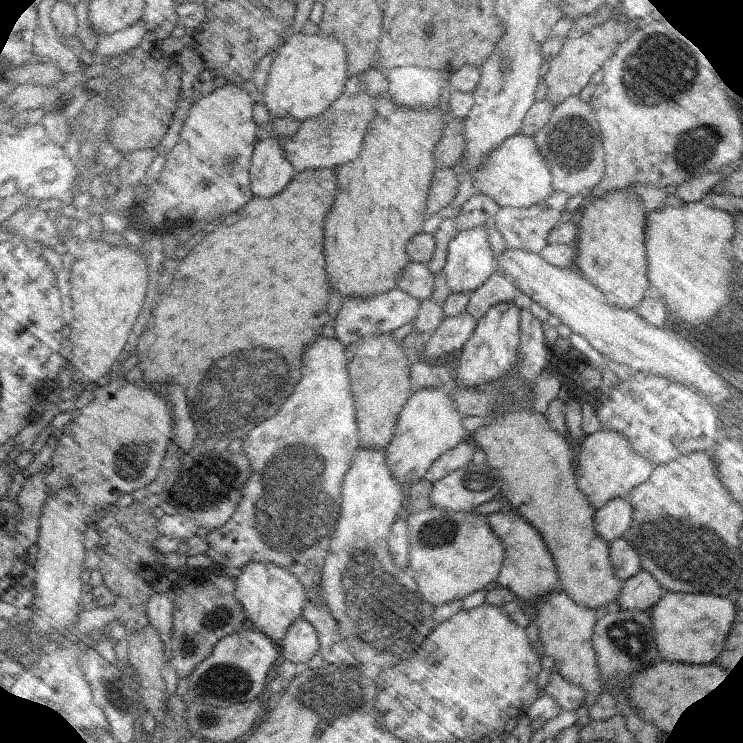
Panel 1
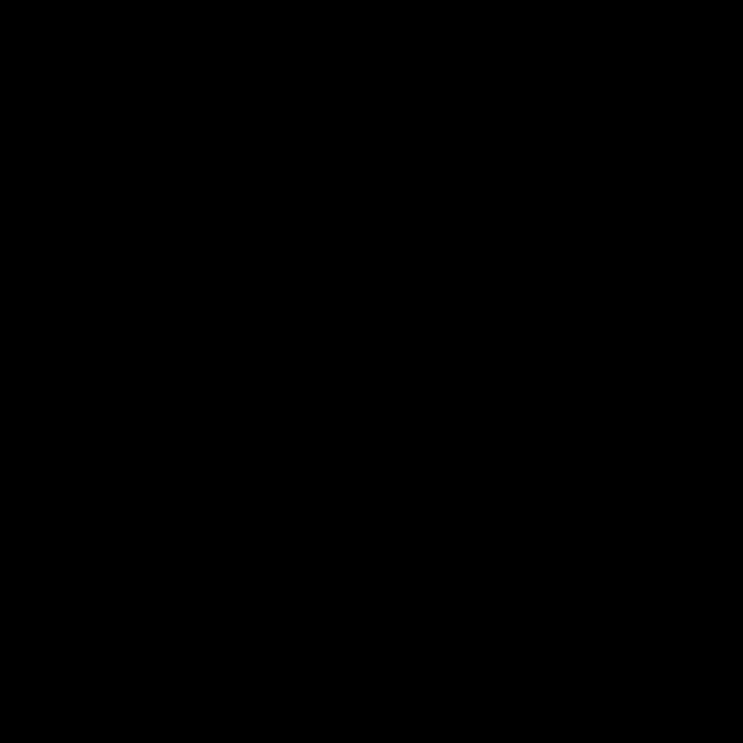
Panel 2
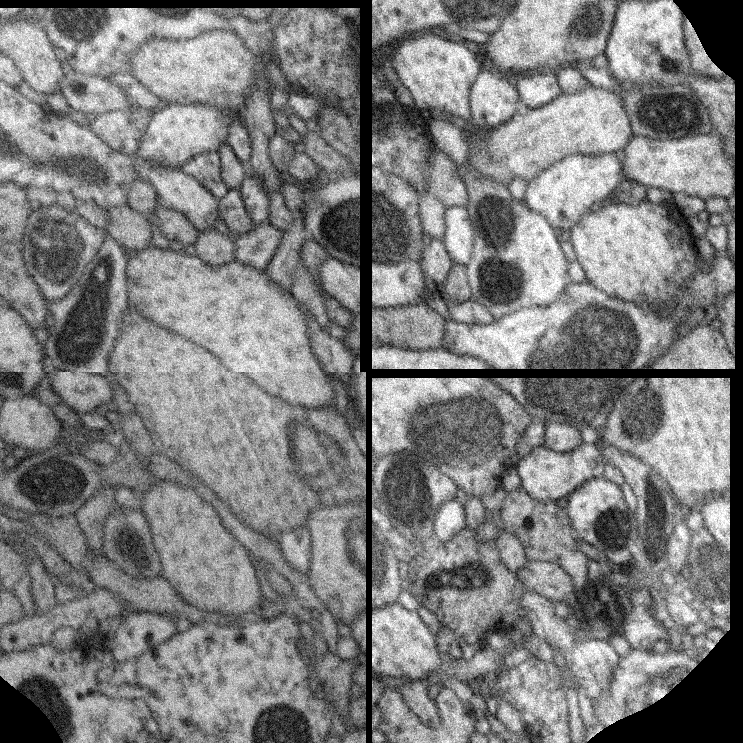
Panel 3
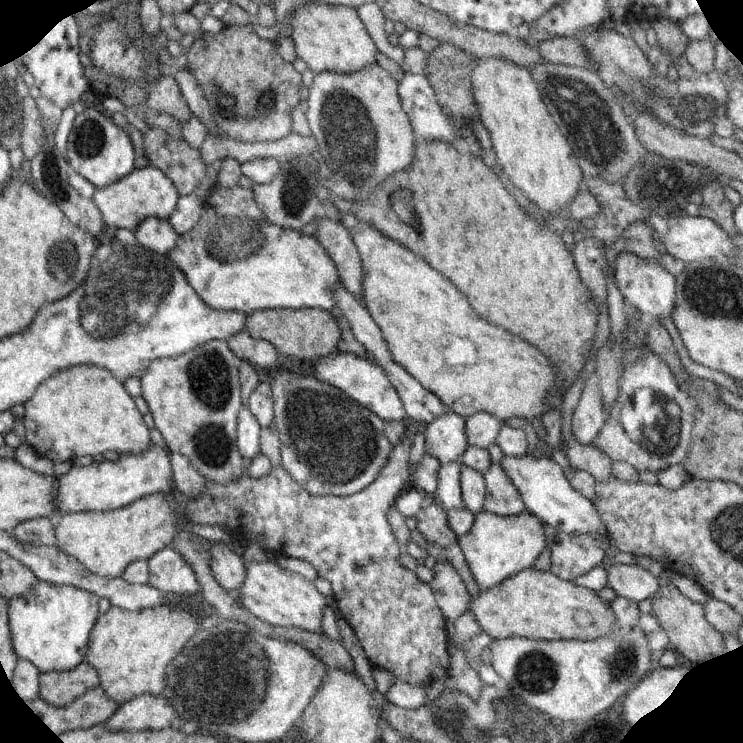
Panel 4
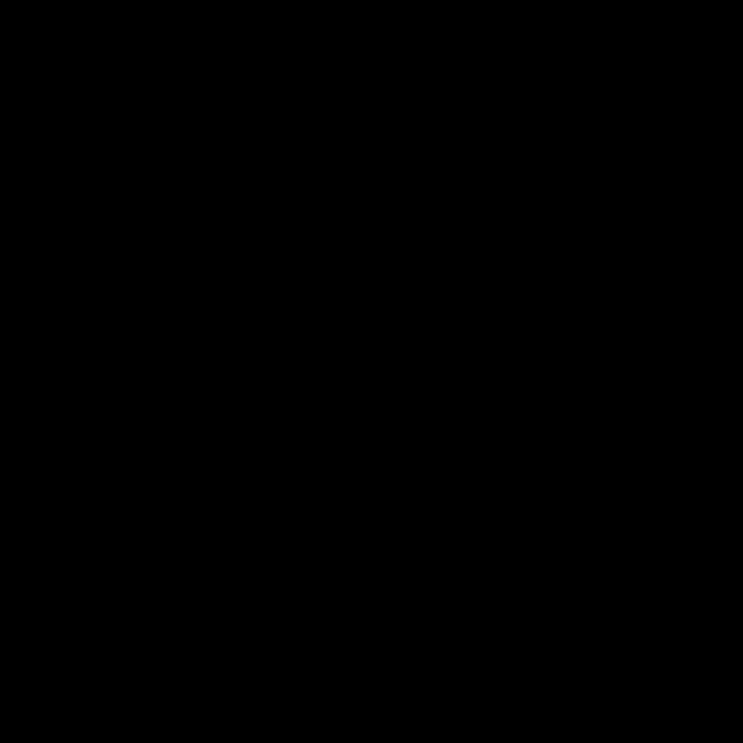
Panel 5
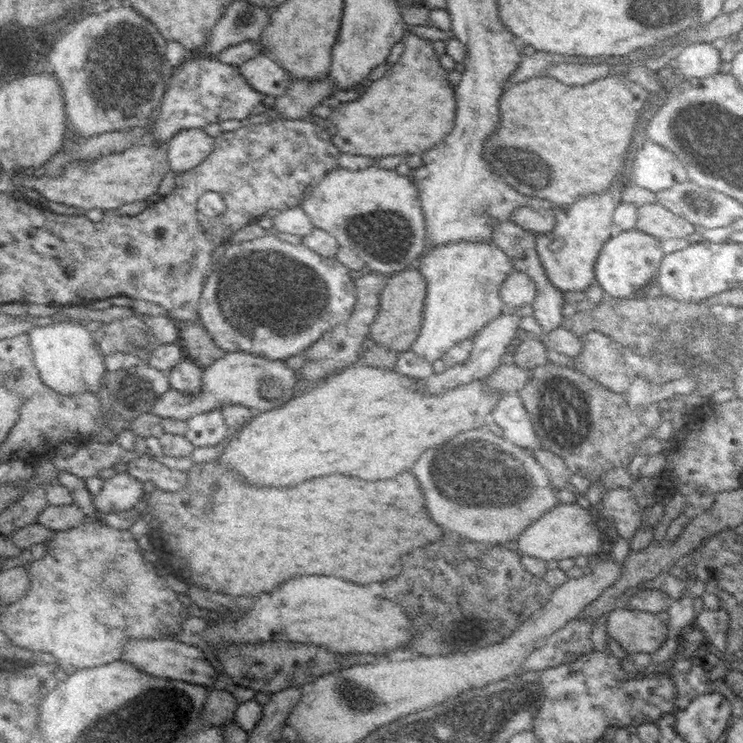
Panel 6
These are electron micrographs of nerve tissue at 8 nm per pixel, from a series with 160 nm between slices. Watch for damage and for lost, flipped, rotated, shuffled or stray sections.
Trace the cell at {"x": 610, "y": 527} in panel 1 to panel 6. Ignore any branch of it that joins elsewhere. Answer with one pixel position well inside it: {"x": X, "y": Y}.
{"x": 186, "y": 150}

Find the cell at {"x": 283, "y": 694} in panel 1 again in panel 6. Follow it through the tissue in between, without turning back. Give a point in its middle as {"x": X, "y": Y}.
{"x": 555, "y": 142}

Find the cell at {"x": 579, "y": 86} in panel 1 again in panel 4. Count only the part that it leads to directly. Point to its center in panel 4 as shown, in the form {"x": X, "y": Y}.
{"x": 683, "y": 620}

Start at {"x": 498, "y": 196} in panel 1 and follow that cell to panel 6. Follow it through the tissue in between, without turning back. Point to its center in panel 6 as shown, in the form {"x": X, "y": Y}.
{"x": 67, "y": 358}

